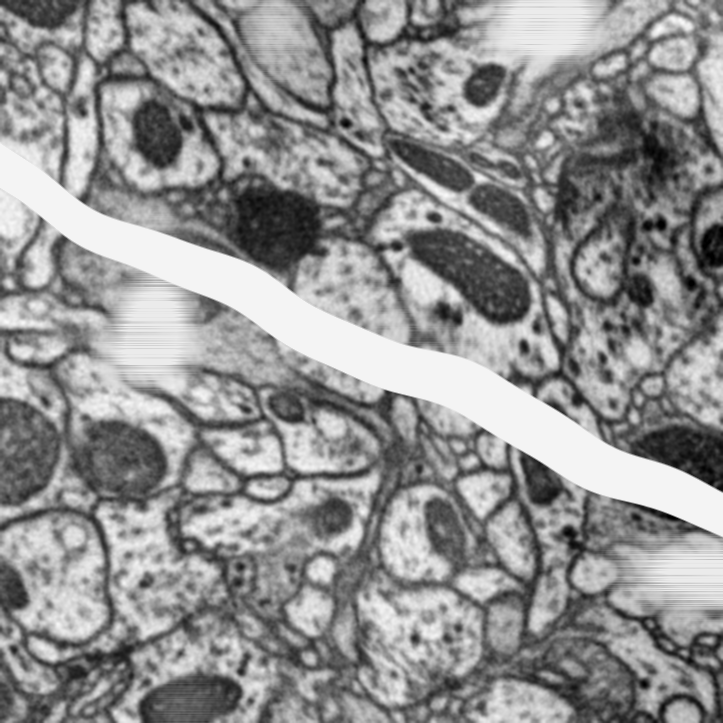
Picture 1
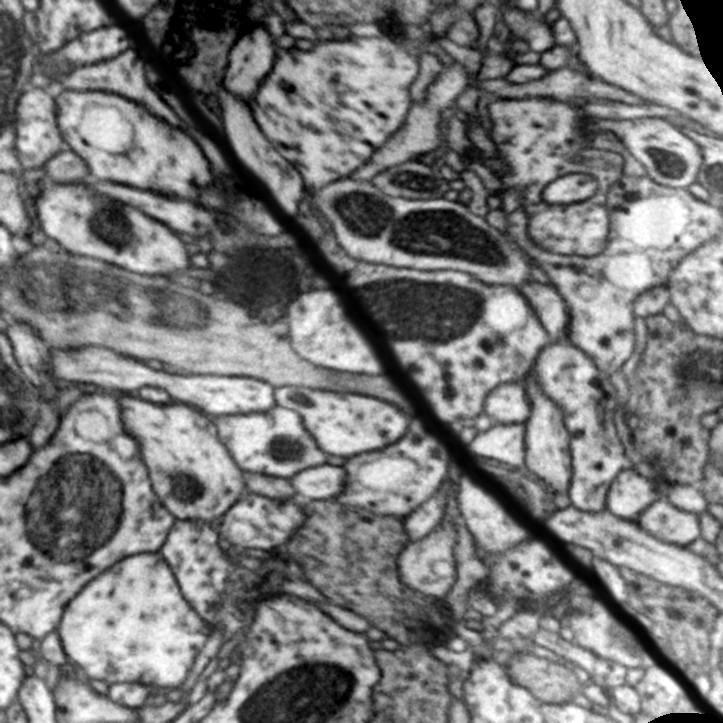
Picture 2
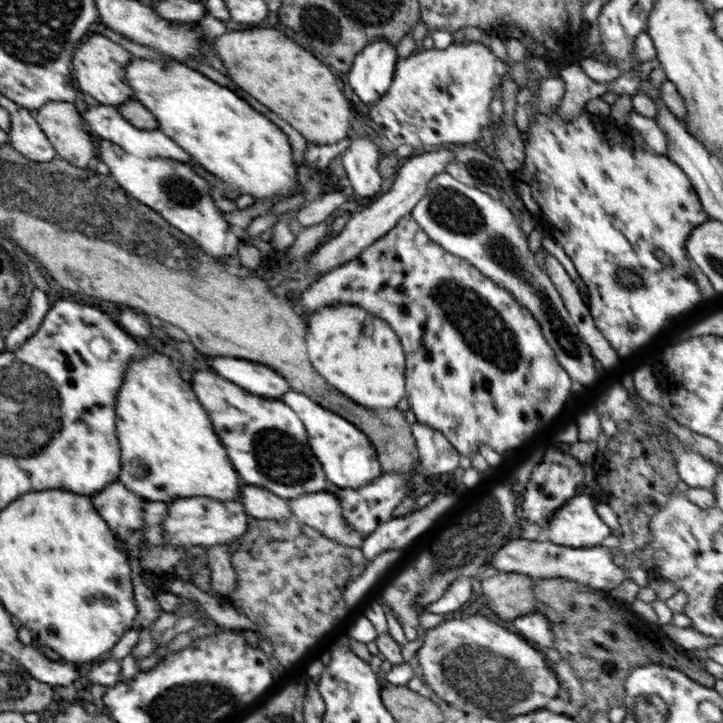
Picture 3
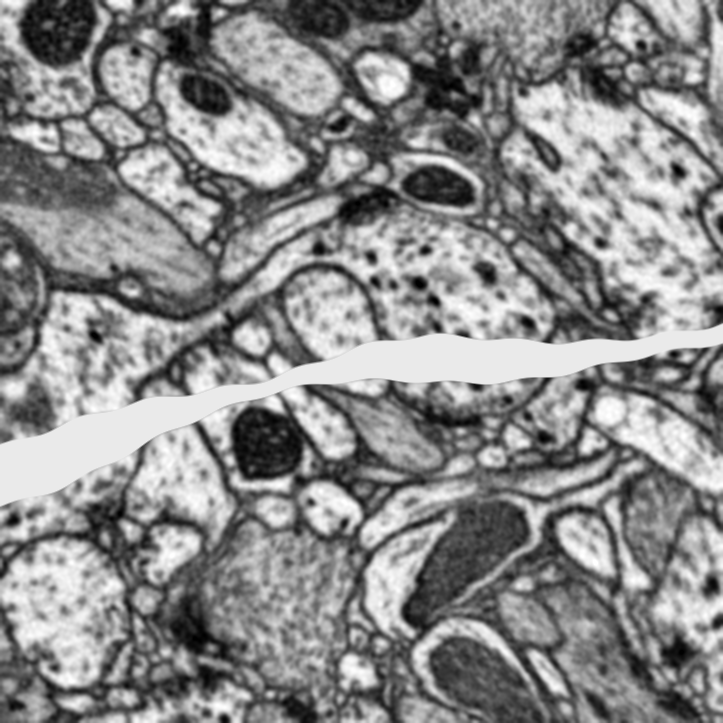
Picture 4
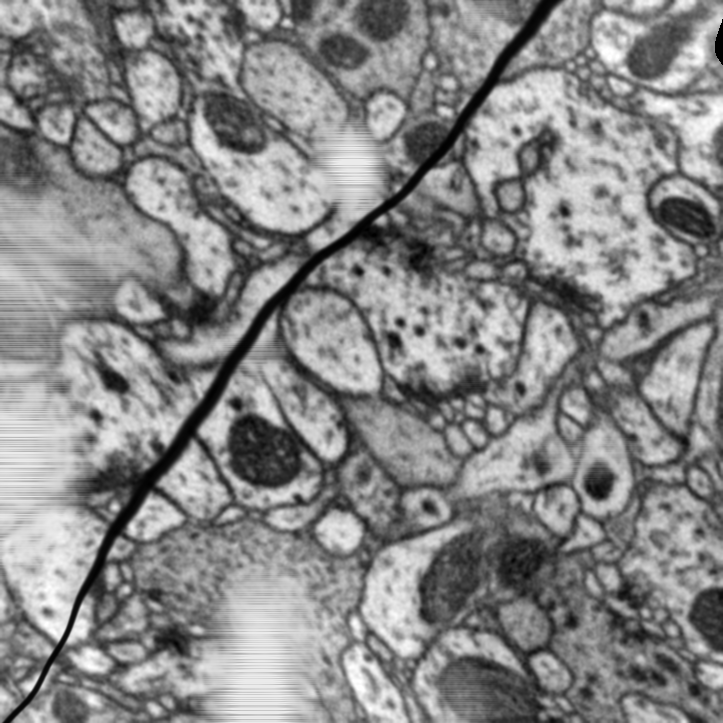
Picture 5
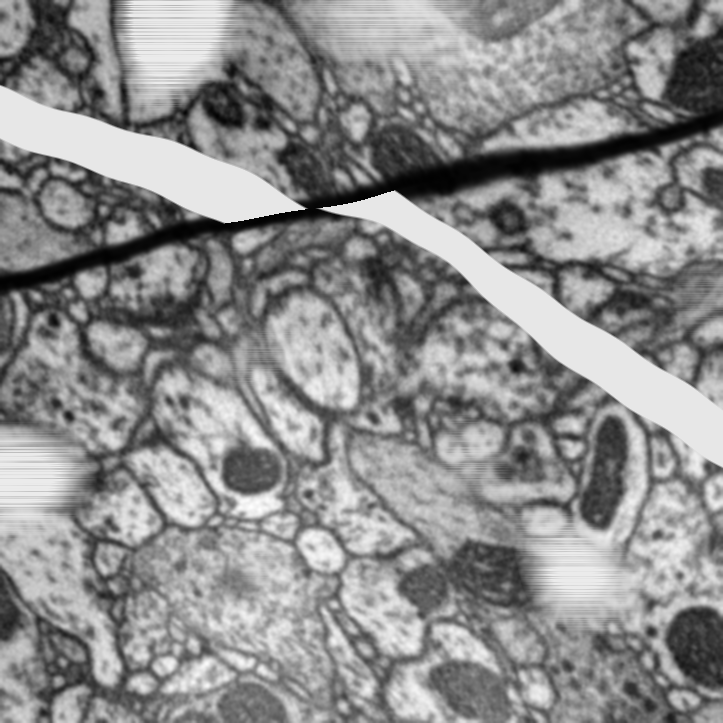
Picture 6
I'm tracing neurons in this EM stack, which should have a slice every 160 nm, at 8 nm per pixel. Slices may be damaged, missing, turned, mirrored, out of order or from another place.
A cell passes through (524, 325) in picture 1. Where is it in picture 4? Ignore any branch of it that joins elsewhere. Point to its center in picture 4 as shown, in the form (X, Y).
(449, 297)

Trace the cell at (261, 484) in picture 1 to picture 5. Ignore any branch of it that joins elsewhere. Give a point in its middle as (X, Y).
(342, 532)

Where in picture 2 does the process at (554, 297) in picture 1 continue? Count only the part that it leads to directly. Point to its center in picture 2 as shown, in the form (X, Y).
(549, 306)

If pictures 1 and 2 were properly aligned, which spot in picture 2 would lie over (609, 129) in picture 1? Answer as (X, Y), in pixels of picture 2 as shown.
(526, 129)

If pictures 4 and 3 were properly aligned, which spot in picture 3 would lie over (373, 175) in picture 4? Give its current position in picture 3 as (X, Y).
(391, 204)

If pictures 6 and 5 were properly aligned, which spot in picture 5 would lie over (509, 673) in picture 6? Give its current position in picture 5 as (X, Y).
(521, 667)

